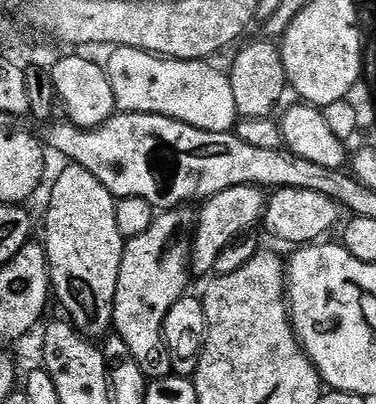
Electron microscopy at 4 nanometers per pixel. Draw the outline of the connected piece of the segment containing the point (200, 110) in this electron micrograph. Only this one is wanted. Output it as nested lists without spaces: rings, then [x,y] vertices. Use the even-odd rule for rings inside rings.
[[[115,48],[112,56],[105,60],[105,71],[113,86],[115,107],[119,112],[144,112],[179,120],[206,132],[231,132],[237,123],[235,99],[230,75],[218,72],[214,63],[207,60],[168,60],[153,52],[142,52],[138,48]]]

